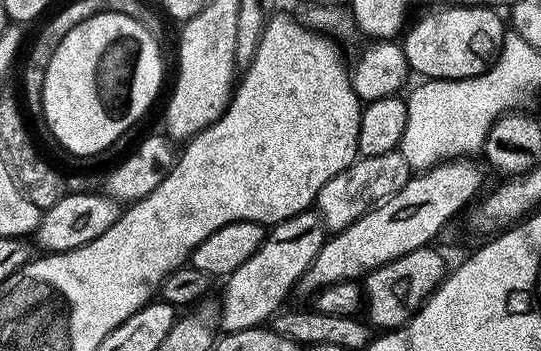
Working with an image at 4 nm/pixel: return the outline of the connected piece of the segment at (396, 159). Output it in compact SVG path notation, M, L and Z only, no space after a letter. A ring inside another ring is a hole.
M398 150L389 154L377 154L356 159L354 164L341 170L341 174L329 178L329 182L325 182L325 186L321 186L317 211L324 229L337 233L343 228L348 228L376 204L406 186L412 175L413 170L409 166L409 162L405 162L402 152Z

